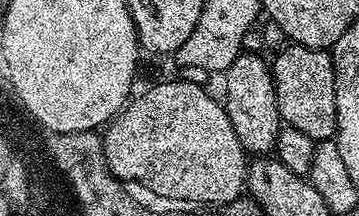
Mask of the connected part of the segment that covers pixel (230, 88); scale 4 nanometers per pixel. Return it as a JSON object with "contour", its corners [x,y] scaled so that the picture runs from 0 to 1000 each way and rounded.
{"contour":[[[680,231],[669,259],[652,269],[649,296],[618,352],[618,477],[652,583],[652,620],[663,620],[663,657],[674,657],[682,708],[713,731],[766,708],[774,620],[786,588],[758,324],[749,282],[735,282],[733,269],[733,255]]]}

